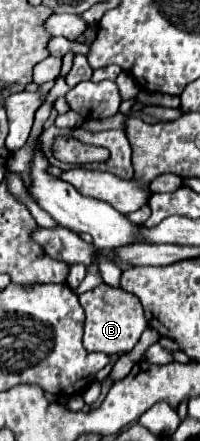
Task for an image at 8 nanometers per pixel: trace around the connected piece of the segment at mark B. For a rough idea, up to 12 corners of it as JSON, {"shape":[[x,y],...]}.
{"shape":[[99,284],[79,296],[83,346],[125,354],[147,328],[137,296]]}

